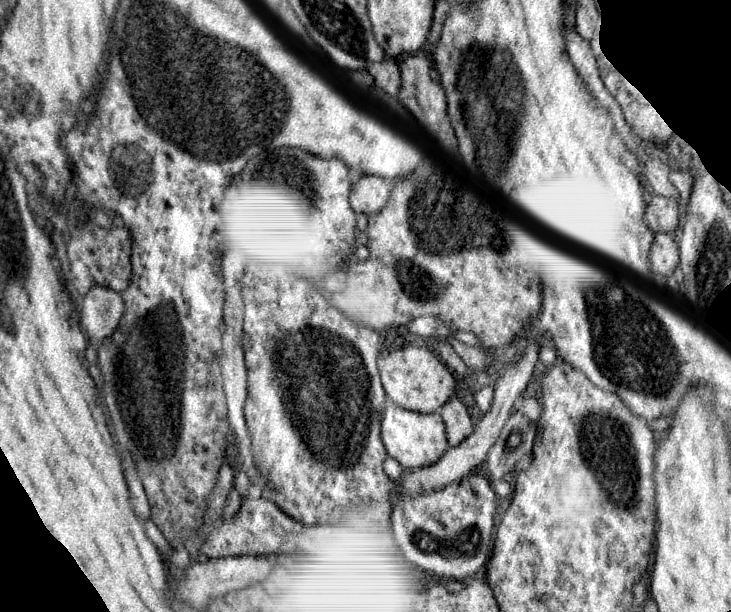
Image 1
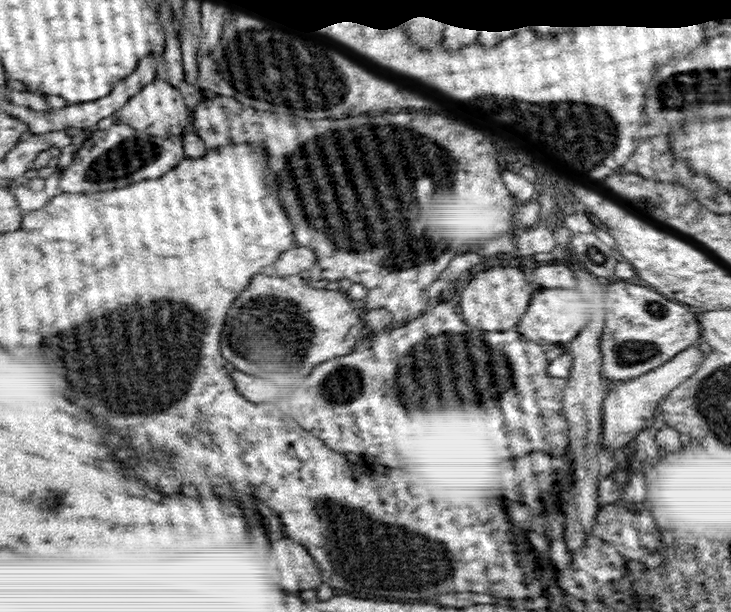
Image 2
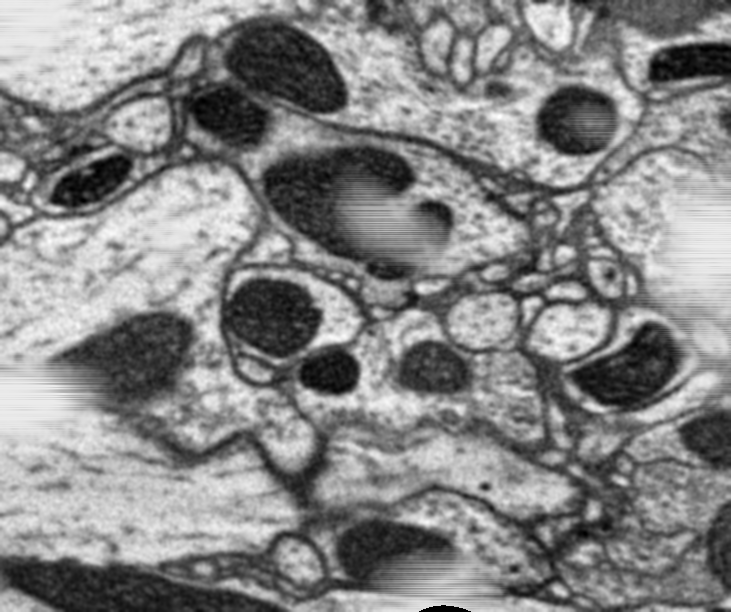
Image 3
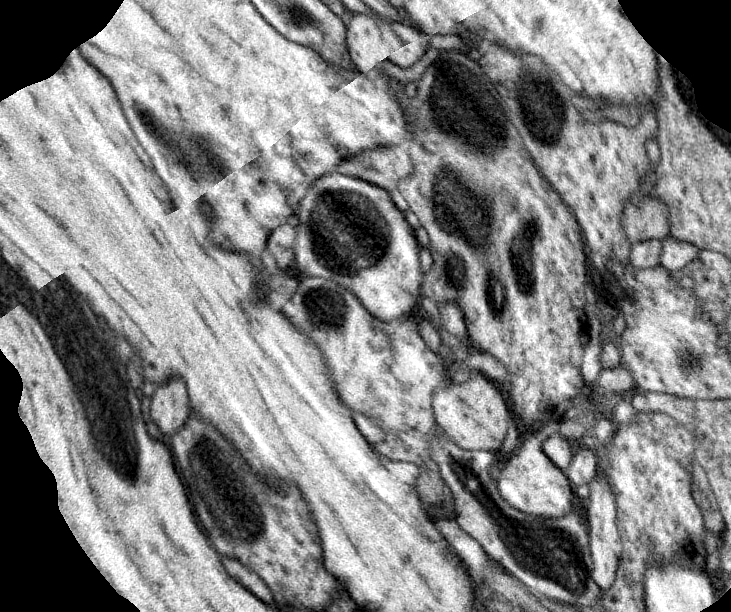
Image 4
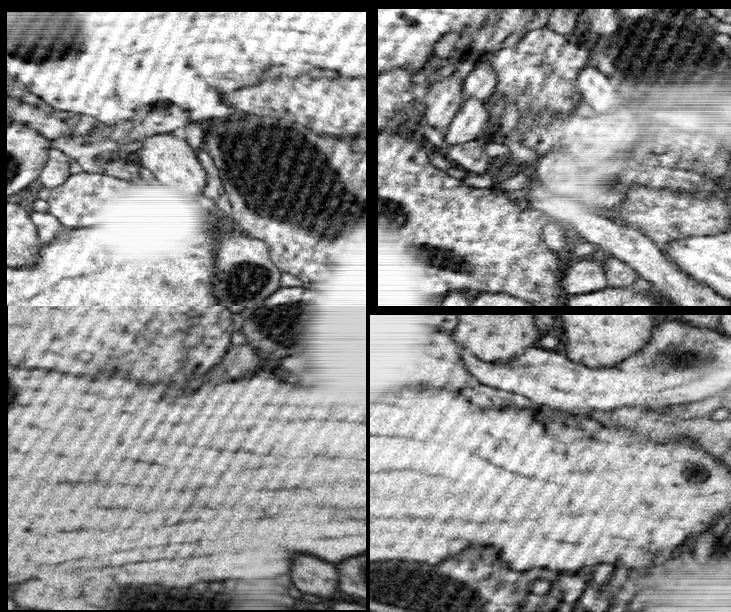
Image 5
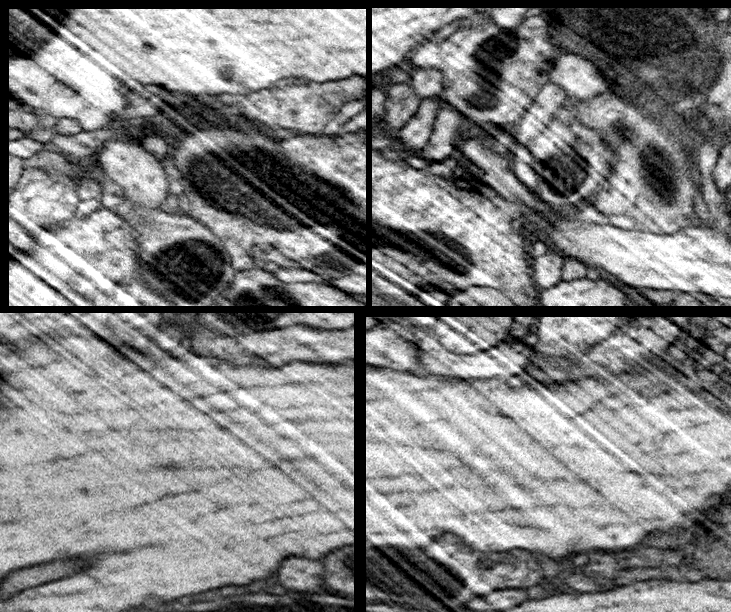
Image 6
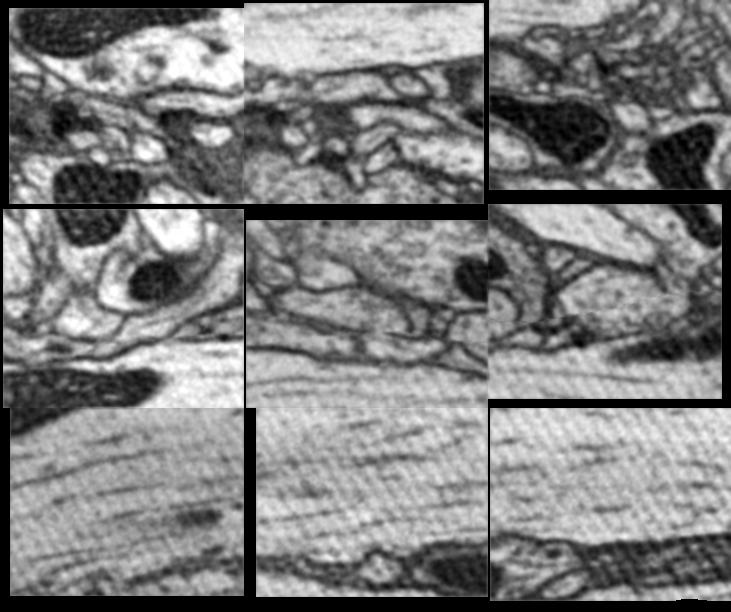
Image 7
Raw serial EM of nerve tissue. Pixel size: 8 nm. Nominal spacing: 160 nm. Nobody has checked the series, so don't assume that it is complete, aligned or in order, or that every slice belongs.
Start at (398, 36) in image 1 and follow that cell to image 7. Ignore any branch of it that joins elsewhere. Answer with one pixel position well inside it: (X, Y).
(167, 215)

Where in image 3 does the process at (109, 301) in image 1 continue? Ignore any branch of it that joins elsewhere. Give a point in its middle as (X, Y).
(300, 561)

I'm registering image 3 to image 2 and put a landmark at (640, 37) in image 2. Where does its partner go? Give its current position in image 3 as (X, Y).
(632, 14)

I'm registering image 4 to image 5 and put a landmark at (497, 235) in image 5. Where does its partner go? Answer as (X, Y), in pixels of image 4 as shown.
(555, 360)

